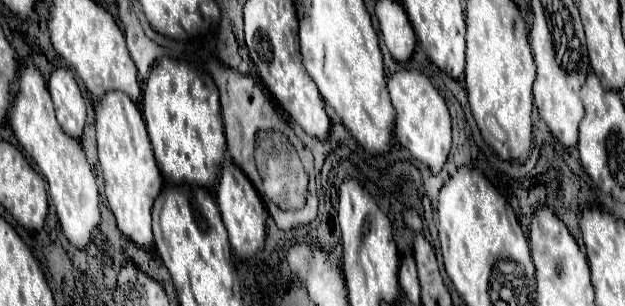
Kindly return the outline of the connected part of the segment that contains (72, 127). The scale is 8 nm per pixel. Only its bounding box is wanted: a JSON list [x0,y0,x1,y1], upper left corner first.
[47,67,85,139]

